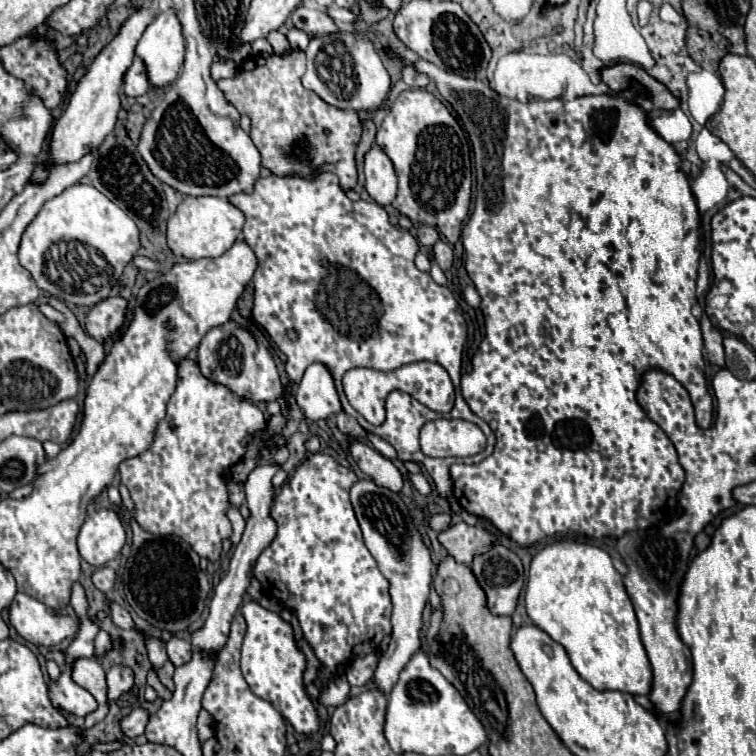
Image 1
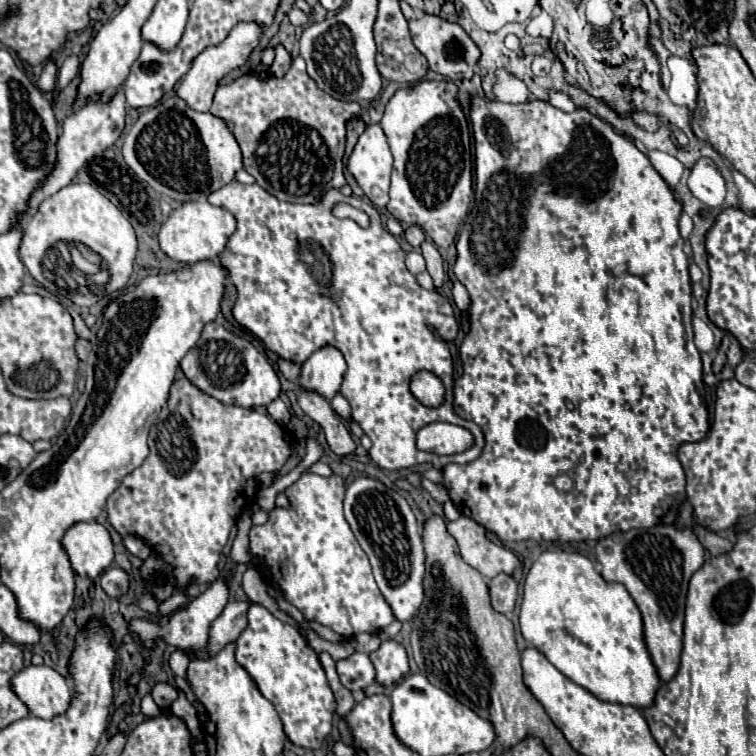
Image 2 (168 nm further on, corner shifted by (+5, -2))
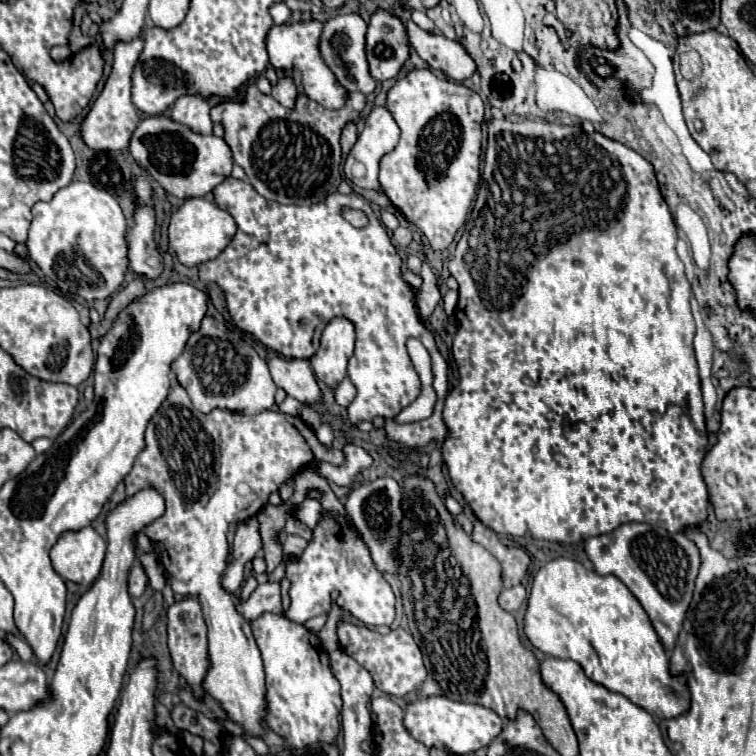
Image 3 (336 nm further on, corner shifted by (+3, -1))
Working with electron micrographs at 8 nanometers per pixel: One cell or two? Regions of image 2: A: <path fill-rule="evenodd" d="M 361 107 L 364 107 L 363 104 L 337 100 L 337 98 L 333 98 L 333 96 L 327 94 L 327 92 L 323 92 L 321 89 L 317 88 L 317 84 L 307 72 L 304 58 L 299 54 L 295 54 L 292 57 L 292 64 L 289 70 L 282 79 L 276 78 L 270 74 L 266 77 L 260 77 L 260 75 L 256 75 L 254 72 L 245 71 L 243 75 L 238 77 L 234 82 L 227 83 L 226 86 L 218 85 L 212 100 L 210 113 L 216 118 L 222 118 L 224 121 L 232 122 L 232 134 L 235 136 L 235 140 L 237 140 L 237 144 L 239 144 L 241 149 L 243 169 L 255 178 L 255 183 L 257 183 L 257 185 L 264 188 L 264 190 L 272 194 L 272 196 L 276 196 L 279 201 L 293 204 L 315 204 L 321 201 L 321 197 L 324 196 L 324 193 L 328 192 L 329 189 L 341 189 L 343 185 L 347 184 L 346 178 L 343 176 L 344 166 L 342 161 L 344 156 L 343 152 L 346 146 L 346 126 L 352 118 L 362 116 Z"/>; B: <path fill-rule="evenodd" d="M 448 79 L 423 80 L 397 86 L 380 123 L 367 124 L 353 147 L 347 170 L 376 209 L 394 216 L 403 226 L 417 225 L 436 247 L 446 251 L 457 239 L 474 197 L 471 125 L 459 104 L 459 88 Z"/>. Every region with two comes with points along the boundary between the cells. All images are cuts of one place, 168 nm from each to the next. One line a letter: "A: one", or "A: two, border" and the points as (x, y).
A: one
B: two, border (380, 123), (393, 160), (385, 210)

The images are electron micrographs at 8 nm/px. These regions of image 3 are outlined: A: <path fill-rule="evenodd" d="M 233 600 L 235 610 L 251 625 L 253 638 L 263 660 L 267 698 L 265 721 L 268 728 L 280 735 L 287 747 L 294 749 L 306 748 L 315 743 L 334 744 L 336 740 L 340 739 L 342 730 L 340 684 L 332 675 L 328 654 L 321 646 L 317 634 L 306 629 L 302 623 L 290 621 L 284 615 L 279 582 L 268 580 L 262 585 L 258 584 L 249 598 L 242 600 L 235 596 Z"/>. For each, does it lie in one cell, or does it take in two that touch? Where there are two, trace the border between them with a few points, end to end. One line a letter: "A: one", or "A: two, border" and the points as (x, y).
A: two, border (283, 614), (267, 611), (250, 624)

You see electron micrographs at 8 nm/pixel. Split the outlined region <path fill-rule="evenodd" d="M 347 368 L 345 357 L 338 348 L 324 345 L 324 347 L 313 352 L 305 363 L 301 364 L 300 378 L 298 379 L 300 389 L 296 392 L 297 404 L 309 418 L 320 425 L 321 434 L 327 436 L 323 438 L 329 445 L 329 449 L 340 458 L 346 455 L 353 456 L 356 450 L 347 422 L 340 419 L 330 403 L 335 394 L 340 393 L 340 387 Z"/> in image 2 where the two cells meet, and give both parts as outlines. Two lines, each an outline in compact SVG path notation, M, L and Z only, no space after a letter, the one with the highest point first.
M324 345L301 364L298 384L300 389L314 390L331 401L340 393L347 368L345 357L338 348Z
M299 389L296 394L297 404L301 410L319 424L322 429L321 434L327 436L323 438L329 449L340 458L346 455L353 456L356 445L351 438L348 424L335 413L330 400L314 390Z

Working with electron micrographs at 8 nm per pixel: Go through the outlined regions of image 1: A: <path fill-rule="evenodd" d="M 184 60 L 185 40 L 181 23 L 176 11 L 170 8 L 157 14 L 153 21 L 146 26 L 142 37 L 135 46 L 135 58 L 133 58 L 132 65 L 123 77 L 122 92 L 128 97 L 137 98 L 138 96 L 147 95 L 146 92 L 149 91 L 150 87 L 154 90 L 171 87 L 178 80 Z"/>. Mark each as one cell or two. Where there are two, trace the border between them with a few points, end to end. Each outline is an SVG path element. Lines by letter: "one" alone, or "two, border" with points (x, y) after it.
A: two, border (135, 56), (137, 55), (141, 59), (150, 86)

